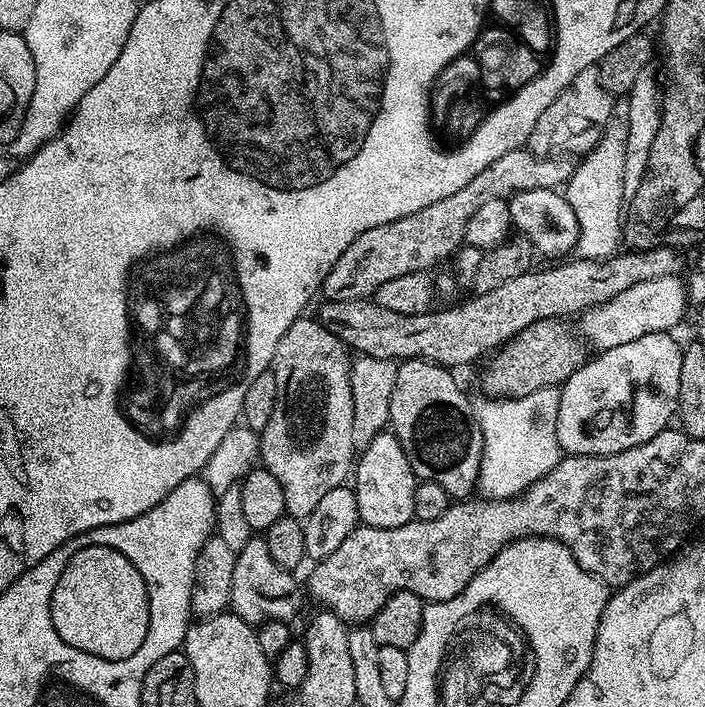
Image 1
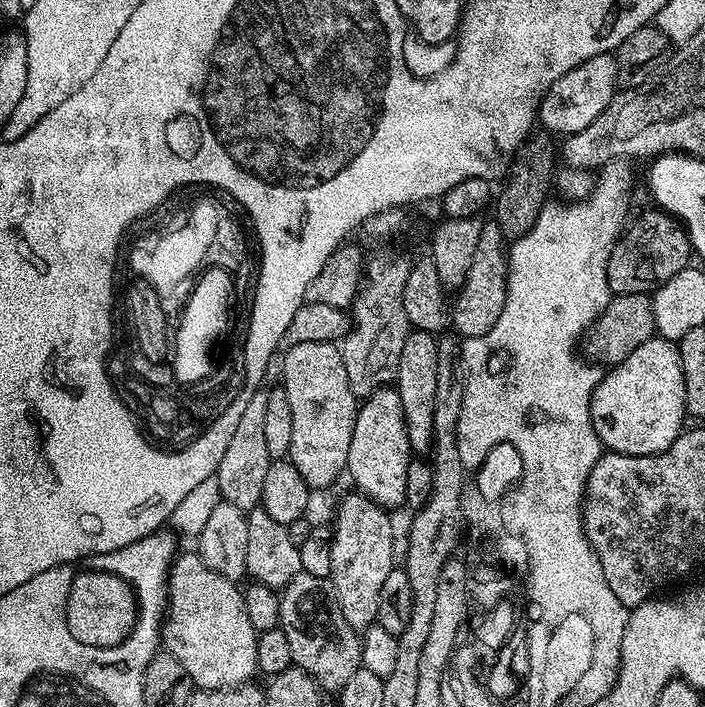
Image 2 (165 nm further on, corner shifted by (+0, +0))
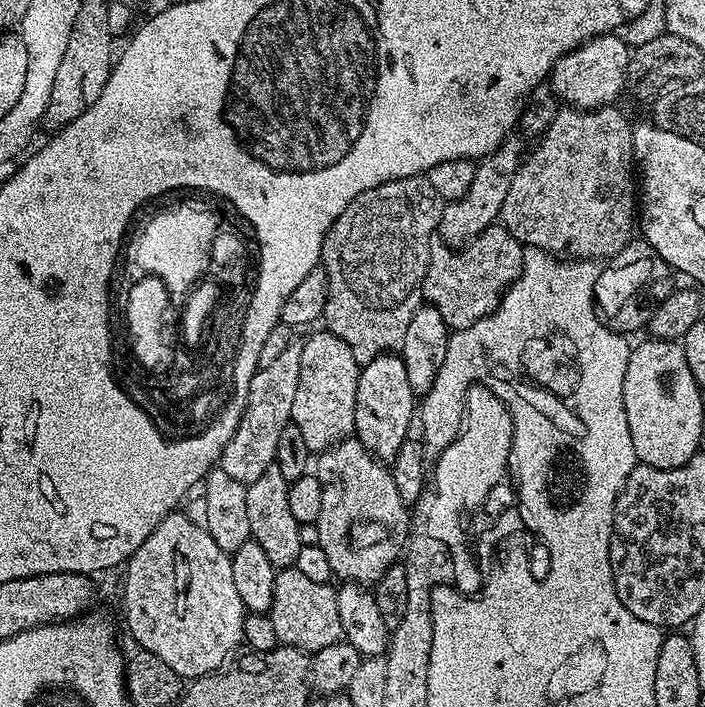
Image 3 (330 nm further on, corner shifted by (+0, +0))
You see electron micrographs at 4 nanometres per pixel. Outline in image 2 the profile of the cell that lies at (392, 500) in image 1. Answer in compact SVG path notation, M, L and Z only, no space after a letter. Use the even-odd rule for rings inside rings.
M385 386L372 392L357 407L354 434L350 438L347 475L352 475L355 486L385 510L401 507L406 498L406 470L414 453L406 430L402 398L395 387Z

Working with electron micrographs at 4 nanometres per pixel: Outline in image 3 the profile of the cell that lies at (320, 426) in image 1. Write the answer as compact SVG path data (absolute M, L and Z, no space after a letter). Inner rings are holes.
M327 330L319 331L302 343L301 370L291 417L291 423L298 426L302 439L314 454L334 447L355 433L354 406L361 370L354 354L350 354L350 346L346 346L342 338Z

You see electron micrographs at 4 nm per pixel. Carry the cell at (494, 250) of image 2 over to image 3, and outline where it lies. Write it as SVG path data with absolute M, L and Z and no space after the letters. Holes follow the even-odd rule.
M502 226L487 228L463 250L452 248L439 238L433 239L424 276L424 300L442 314L449 329L474 326L474 322L496 311L501 296L524 273L525 251L525 245L519 244Z

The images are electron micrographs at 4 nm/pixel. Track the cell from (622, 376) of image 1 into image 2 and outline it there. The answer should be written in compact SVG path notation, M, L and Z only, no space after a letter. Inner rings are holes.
M653 338L638 346L634 354L601 375L600 385L592 395L594 430L608 452L621 452L627 456L656 456L659 452L667 452L685 427L684 420L686 405L680 350L671 340Z

